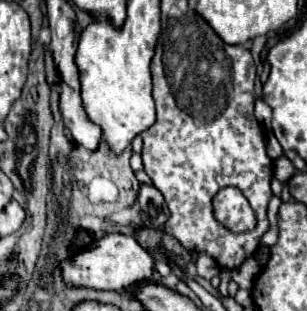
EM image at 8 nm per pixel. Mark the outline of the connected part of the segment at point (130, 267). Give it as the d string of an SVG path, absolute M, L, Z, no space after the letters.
M110 233L96 241L96 249L86 249L62 263L62 275L68 285L74 287L90 287L90 289L110 289L110 291L126 291L132 285L146 283L154 273L154 255L140 247L140 243L132 235Z

